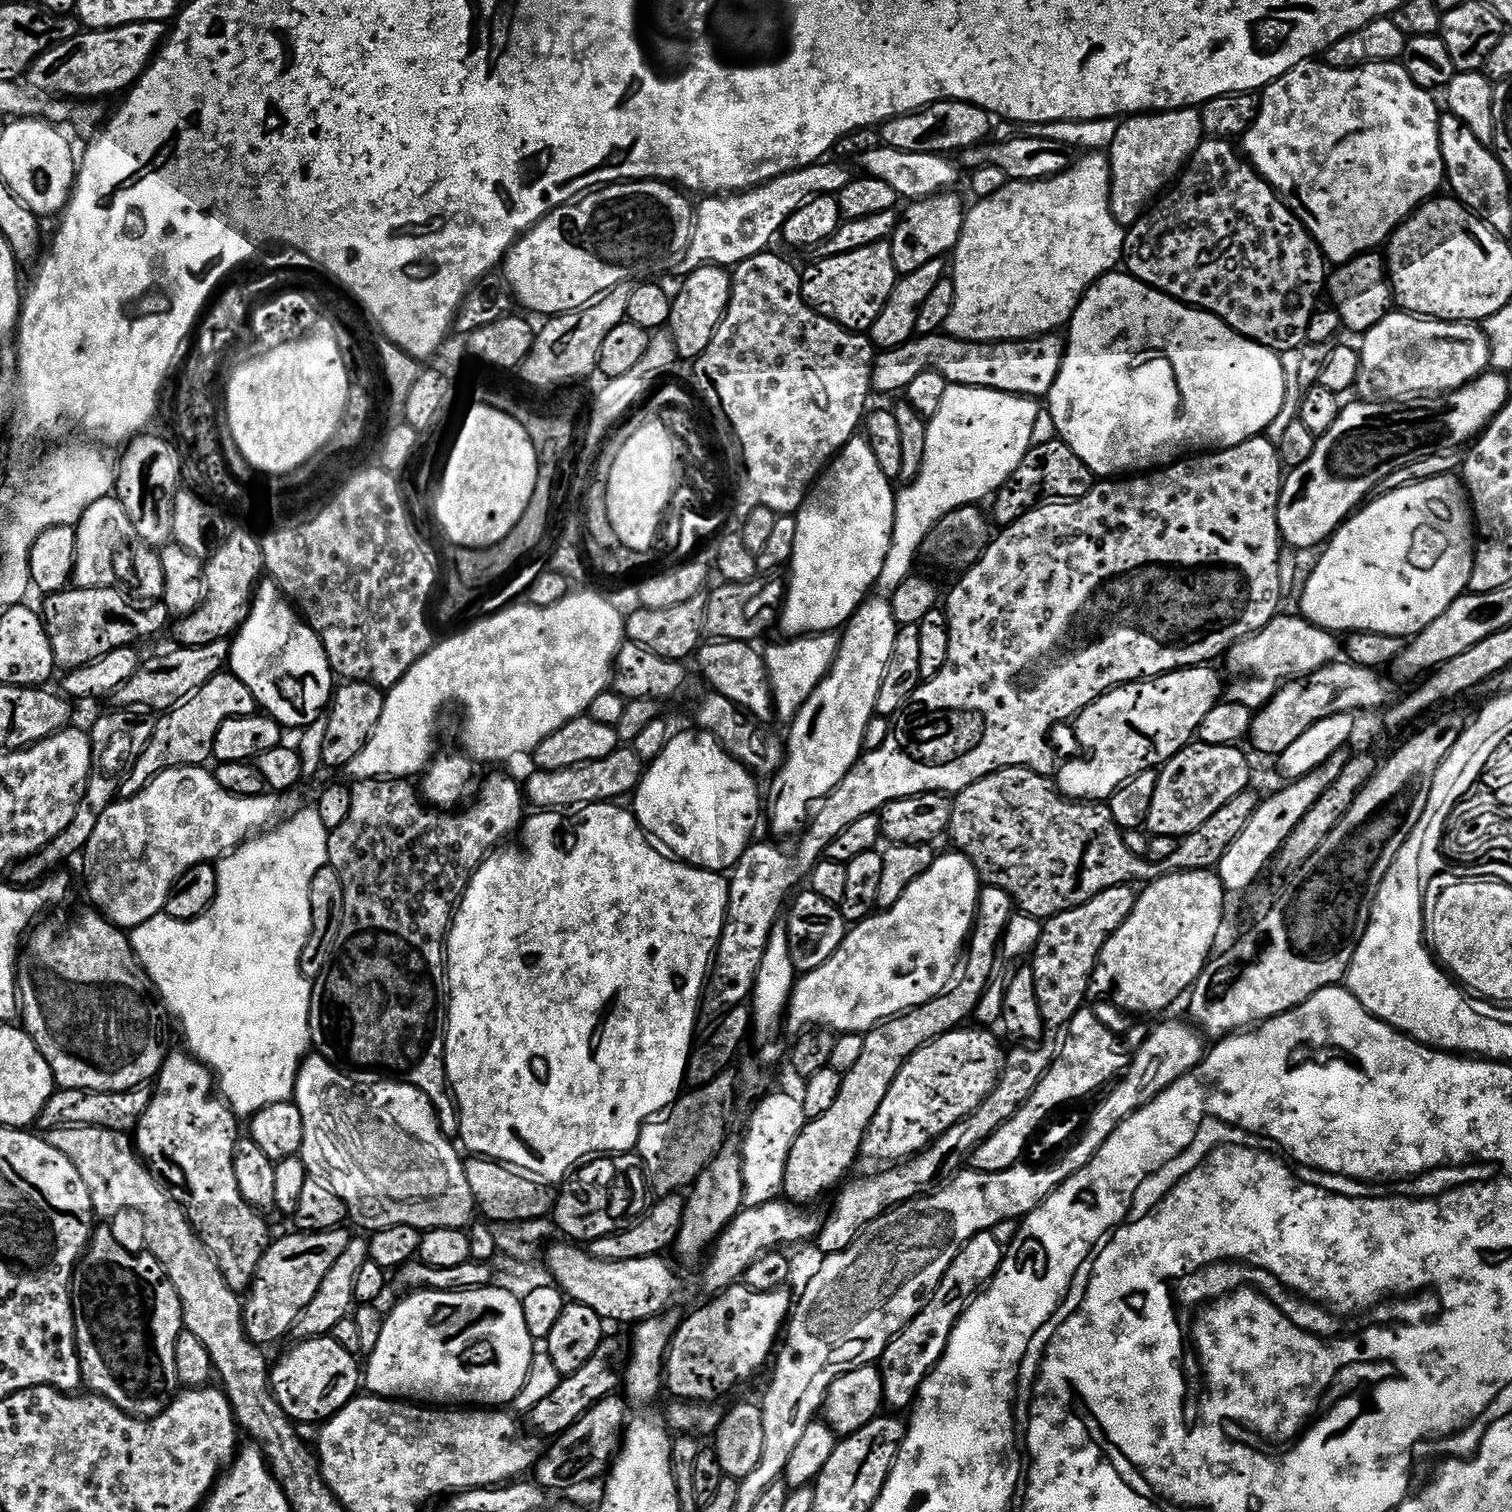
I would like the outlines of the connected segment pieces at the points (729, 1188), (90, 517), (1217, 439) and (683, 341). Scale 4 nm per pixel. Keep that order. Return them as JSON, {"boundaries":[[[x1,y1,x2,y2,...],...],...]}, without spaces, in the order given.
{"boundaries":[[[728,1142,708,1163,706,1170,702,1170,702,1174,687,1193,682,1226,674,1245,675,1251,680,1251,684,1256,702,1255,703,1257,715,1245,718,1237,724,1233,728,1223,744,1207,741,1149,736,1144,734,1146,732,1142]],[[115,495,102,498,94,502,89,508,85,508,79,520,74,525,76,529,76,561,72,567,71,583,78,588,111,588,116,581,116,555,120,547,129,539,133,539,134,533,130,514,117,500]],[[1113,270,1089,286,1087,292,1081,296,1072,319,1066,325,1062,366,1058,370,1058,378,1054,378,1054,386,1047,394,1046,412,1047,415,1048,412,1052,415,1052,424,1056,427,1055,435,1062,442,1066,442,1066,446,1070,446,1070,450,1074,450,1074,454,1078,454,1078,458,1086,462,1086,466,1090,466,1097,478,1120,478,1125,474,1144,474,1149,470,1159,470,1193,454,1233,448,1256,436,1264,436,1289,396,1282,362,1277,353,1271,352,1266,346,1256,344,1253,340,1239,336,1226,321,1213,312,1183,304,1181,300,1176,300,1165,292,1159,292,1157,288,1143,284,1138,278,1128,275,1127,271]],[[706,264,703,268,687,273,680,293,672,296,672,313,667,322,670,335,676,343,676,355,681,361,695,362,710,346,714,330,722,322,724,312,732,297,732,272,719,268,717,264]]]}

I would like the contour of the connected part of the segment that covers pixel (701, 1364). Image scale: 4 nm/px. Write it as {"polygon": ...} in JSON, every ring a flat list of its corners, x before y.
{"polygon":[[743,1282,731,1284,725,1292,715,1293,709,1304,704,1304,693,1316,684,1320,681,1328,675,1329,672,1343,668,1346,664,1362,663,1383,673,1392,673,1397,684,1402,716,1402,719,1396,748,1380,768,1360,768,1355,777,1347,785,1331,788,1317,794,1307,794,1296,787,1287,769,1292,753,1292]]}

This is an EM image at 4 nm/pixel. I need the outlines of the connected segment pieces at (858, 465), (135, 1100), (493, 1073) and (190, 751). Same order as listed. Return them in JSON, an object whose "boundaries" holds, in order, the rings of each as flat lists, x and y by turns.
{"boundaries":[[[860,434,853,436,820,473,804,503,795,513,798,538,794,538,794,554,790,561,792,577,786,580,784,607,780,610,778,621,778,628,785,632,785,637,835,633,843,629,848,619,869,599,871,592,868,591,877,587,882,566,886,566,886,554,890,554,895,513,896,492,893,481,882,474,878,458,874,458,874,450,870,450,867,438]],[[148,1086,121,1092,60,1088,53,1092,52,1097,46,1102,42,1114,36,1120,35,1127,44,1134,55,1128,69,1128,70,1126,105,1128,115,1132,131,1133,142,1118,142,1114,146,1114,146,1106,150,1106,152,1094,153,1089]],[[616,802,585,804,575,810,540,810,529,815,522,825,524,848,501,846,492,852,476,868,476,873,468,879,464,897,452,913,452,923,446,941,446,1027,444,1029,444,1069,448,1071,450,1091,454,1097,456,1110,460,1118,459,1143,469,1148,472,1156,484,1156,488,1160,499,1160,501,1164,510,1164,553,1186,567,1180,568,1173,581,1162,597,1154,628,1154,633,1151,640,1137,640,1132,649,1120,659,1117,680,1099,686,1088,688,1059,697,1039,696,1015,702,1012,704,985,710,975,710,965,714,960,716,945,724,929,724,919,728,913,728,880,719,872,707,872,704,868,693,868,691,864,665,854,650,839,647,832,636,820,635,811,619,808]],[[231,671,219,672,206,686,202,686,186,700,180,701,175,708,169,708,156,721,152,741,146,746,142,758,130,770,122,782,120,796,137,796,158,774,171,768,194,768,207,765,213,759,214,738,218,738,218,729,222,722,239,716,257,715,258,705,254,694]]]}

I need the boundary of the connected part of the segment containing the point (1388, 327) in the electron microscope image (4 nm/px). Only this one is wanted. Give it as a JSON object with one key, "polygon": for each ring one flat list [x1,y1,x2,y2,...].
{"polygon":[[1393,310,1369,332,1363,333,1360,353,1360,369,1354,389,1364,402,1400,402,1417,394,1443,394,1477,380,1489,371,1492,359,1490,346,1483,327,1472,322,1454,320,1430,320,1427,316,1414,316,1403,310]]}

